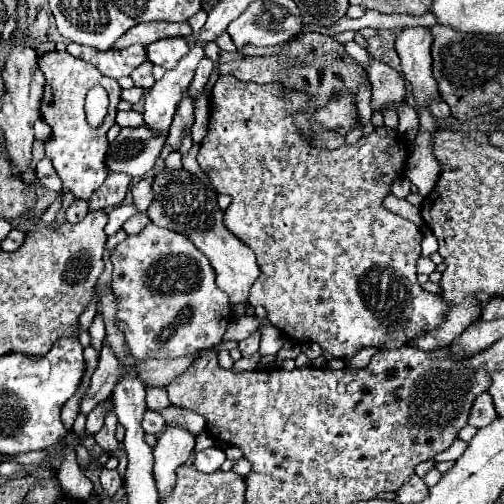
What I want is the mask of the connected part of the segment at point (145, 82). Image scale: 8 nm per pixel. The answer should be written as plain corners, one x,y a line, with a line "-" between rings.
145,60
141,66
137,66
137,68
131,72
133,84
139,86
139,88
143,88
143,90
149,90
149,88
155,84
155,80
153,80
153,76
151,76
151,68
153,68
153,64
151,64
149,60

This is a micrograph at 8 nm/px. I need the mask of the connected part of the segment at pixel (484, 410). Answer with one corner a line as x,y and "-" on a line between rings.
485,392
485,394
481,394
481,396
475,400
475,404
473,404
473,408
471,408
469,424
475,426
475,428
483,428
483,426
487,426
489,422
493,422
495,418
497,418
497,414
495,414
495,410
493,410
493,400
491,400
489,394

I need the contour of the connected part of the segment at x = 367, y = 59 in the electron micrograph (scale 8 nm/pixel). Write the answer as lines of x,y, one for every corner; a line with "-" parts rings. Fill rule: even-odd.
351,40
351,42
345,44
345,50
347,50
347,52
351,54
351,58
355,58
361,66
369,68
369,64
371,64
371,56
369,56
369,52
367,52
363,46
359,46
359,44
355,44
355,42

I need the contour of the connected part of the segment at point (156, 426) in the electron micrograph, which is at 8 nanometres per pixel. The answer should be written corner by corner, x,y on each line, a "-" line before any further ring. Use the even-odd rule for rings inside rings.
151,410
145,412
145,418
143,418
141,424
143,424
143,430
145,430
147,434
159,434
159,432
165,428
163,416
157,414
157,412
151,412

